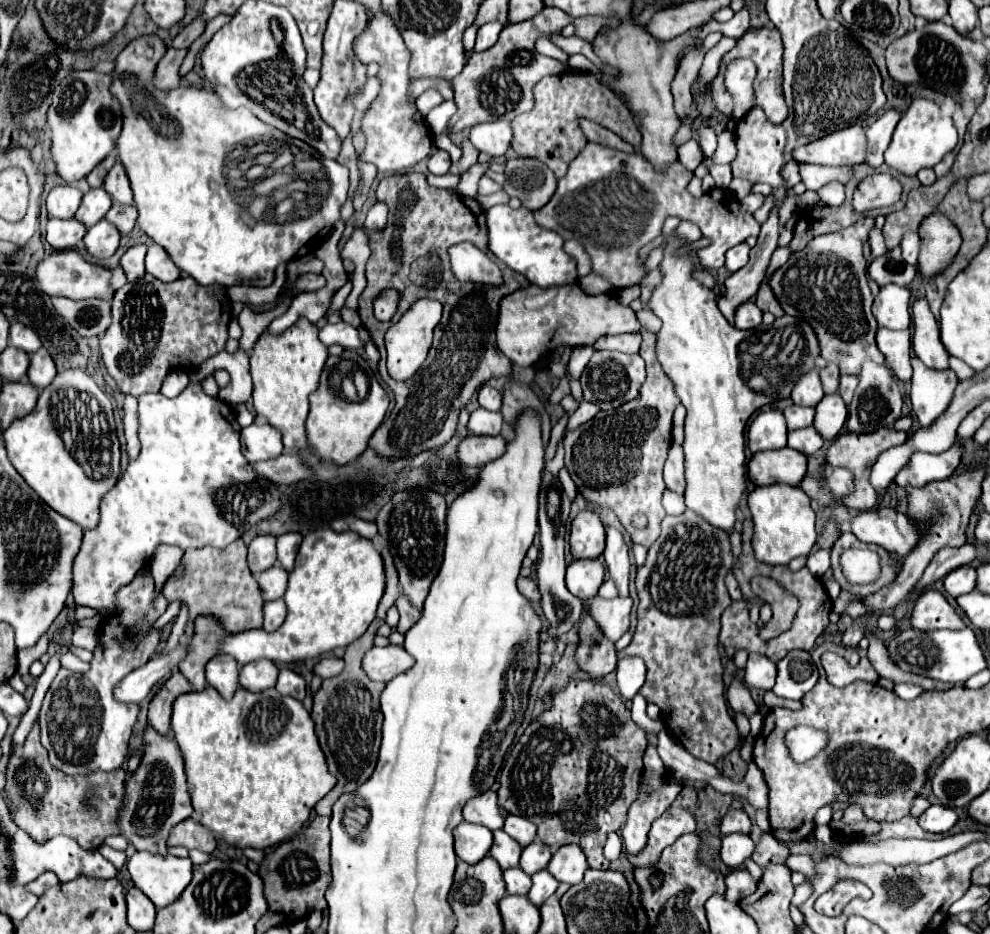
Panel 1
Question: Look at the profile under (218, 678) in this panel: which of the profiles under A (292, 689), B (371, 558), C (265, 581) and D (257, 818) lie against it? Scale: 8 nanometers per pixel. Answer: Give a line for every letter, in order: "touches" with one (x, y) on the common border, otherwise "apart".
A: apart
B: touches (233, 658)
C: apart
D: touches (220, 694)

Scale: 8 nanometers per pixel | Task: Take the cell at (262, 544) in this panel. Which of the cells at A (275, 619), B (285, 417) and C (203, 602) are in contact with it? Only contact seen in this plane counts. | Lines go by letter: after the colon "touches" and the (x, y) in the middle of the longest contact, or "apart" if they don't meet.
A: apart
B: apart
C: touches (248, 564)

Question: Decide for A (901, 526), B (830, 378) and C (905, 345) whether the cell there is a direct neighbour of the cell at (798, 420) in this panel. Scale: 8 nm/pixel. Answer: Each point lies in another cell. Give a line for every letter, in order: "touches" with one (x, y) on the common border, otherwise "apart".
A: apart
B: apart
C: apart

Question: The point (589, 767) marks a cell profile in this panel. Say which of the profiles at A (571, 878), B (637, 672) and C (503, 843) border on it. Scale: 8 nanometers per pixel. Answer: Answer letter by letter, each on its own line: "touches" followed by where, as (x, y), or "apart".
A: touches (580, 849)
B: touches (619, 694)
C: apart

